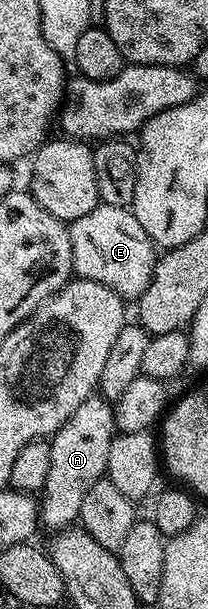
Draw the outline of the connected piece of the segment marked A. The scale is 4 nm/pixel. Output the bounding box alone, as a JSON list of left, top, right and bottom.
[39,393,115,533]

